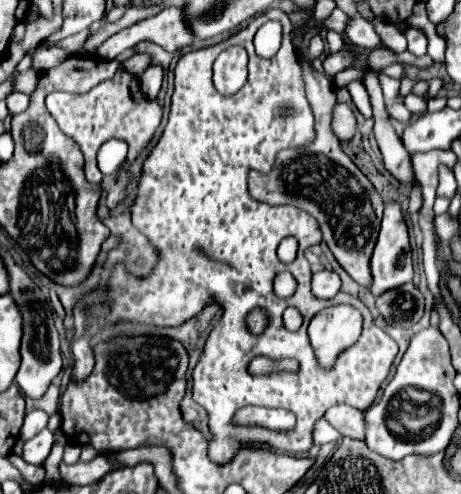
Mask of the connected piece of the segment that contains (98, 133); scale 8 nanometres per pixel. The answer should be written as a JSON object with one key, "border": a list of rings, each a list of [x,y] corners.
{"border":[[[119,67],[115,79],[99,83],[89,93],[83,93],[83,95],[51,93],[47,97],[47,111],[57,121],[59,129],[79,145],[85,157],[83,169],[89,183],[99,183],[103,179],[103,173],[97,167],[97,151],[105,141],[109,139],[127,141],[131,149],[129,157],[133,163],[137,153],[151,141],[153,133],[161,123],[161,105],[155,99],[153,101],[147,99],[139,89],[137,77],[127,73],[123,67]]]}

